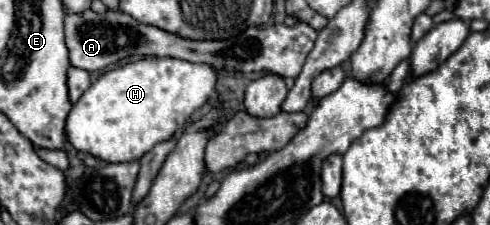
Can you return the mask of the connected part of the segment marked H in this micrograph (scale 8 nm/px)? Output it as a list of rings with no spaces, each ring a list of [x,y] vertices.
[[[147,57],[115,69],[105,71],[73,105],[65,133],[77,151],[85,151],[107,163],[129,163],[151,151],[157,143],[167,141],[179,127],[183,127],[213,95],[215,71],[205,63],[191,63],[173,57]]]

